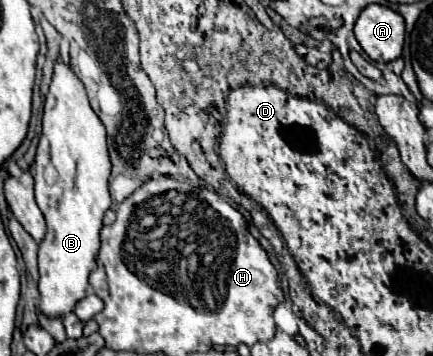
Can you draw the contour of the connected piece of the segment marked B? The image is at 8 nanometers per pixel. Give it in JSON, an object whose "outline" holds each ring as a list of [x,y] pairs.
{"outline":[[[61,57],[53,67],[53,79],[45,97],[43,133],[31,173],[35,177],[35,199],[47,221],[47,233],[39,243],[39,313],[63,319],[89,289],[89,273],[101,247],[101,219],[111,207],[107,189],[111,161],[105,127],[89,105],[85,85]]]}

